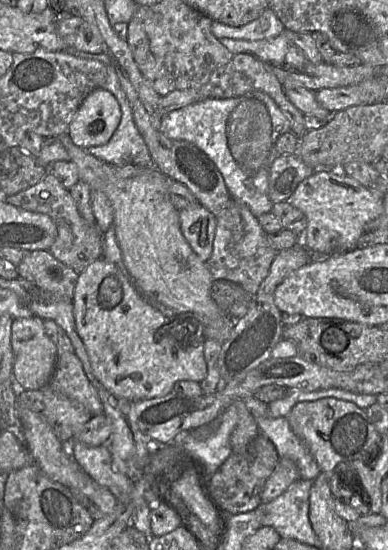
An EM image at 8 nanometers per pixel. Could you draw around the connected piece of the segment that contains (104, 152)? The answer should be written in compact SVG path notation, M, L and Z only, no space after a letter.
M67 49L67 51L75 56L81 57L81 58L88 58L88 59L95 59L101 61L103 64L106 65L108 74L107 79L105 83L102 85L101 88L106 89L110 91L117 99L122 112L121 122L113 134L112 138L109 140L109 142L102 146L96 146L91 147L87 149L87 151L95 156L96 158L102 160L103 162L112 165L112 166L124 166L124 165L138 165L138 166L148 166L148 165L154 165L153 159L151 157L150 151L148 149L148 146L141 136L135 121L134 121L134 115L132 108L130 106L130 103L127 99L127 96L125 92L123 91L120 80L118 78L118 75L116 73L116 70L114 69L114 66L112 65L112 62L109 58L109 56L105 53L101 54L90 54L85 53L73 49Z

